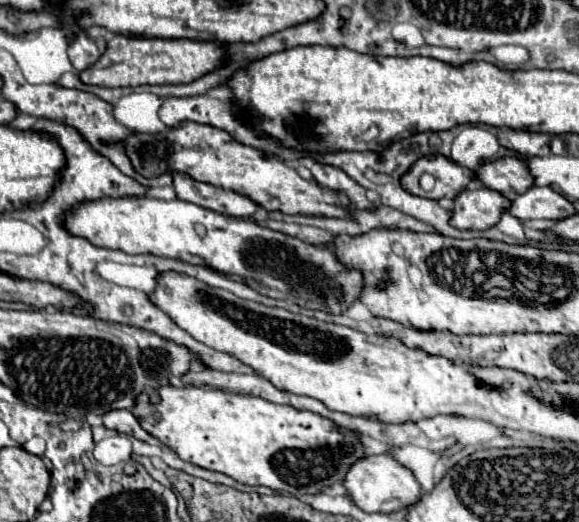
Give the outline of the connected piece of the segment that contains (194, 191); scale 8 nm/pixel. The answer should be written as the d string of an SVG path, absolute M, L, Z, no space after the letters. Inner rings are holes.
M174 174L174 190L180 200L198 204L202 208L214 210L230 218L254 220L258 212L258 204L252 202L248 196L232 192L232 190L216 188L212 184L196 182L186 174Z

